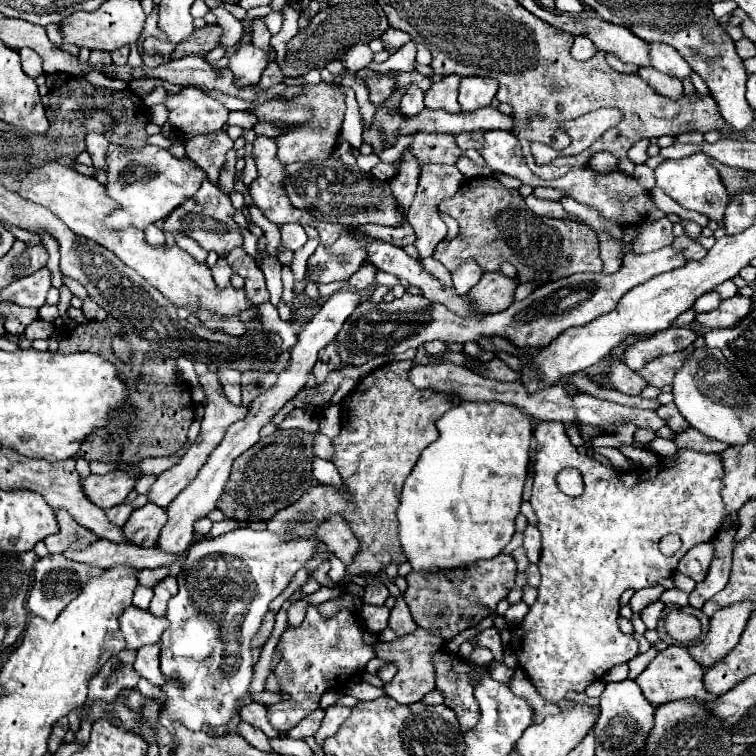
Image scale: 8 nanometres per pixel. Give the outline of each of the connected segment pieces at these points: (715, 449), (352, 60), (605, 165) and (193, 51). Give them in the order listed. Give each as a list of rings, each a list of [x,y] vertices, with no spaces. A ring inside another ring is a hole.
[[[694,427],[678,433],[674,443],[678,445],[678,449],[692,449],[692,451],[700,451],[700,453],[722,453],[728,449],[726,443],[710,443],[710,437],[702,435]]]
[[[354,45],[352,49],[348,49],[348,53],[344,53],[340,61],[346,69],[360,71],[372,63],[372,51],[368,45]]]
[[[608,151],[596,153],[590,161],[590,169],[598,171],[598,173],[610,173],[610,171],[614,171],[614,157]]]
[[[204,25],[202,29],[194,29],[188,41],[176,45],[172,59],[180,59],[186,55],[206,55],[216,47],[216,25]]]

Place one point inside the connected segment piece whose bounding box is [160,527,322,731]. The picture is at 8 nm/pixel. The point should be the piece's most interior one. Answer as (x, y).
(226, 584)

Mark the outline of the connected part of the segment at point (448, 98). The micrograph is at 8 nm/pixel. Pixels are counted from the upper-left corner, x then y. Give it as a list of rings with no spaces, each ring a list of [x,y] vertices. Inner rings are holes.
[[[448,75],[442,81],[434,83],[426,91],[426,107],[428,109],[444,109],[448,113],[462,113],[462,107],[458,103],[458,85],[460,77],[458,75]]]

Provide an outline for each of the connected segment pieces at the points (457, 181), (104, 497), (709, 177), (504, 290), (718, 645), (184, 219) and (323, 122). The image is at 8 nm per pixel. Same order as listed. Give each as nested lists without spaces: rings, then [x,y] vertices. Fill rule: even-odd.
[[[426,164],[422,166],[422,175],[420,175],[416,197],[414,197],[414,201],[412,201],[412,205],[410,205],[408,213],[406,213],[406,219],[412,225],[414,233],[416,233],[416,243],[414,245],[416,245],[418,253],[420,253],[420,259],[432,257],[436,245],[446,237],[448,227],[438,217],[438,205],[440,205],[442,199],[452,197],[460,189],[462,181],[464,181],[464,177],[462,177],[462,173],[460,173],[456,165]]]
[[[114,471],[108,475],[88,475],[82,481],[82,489],[84,495],[94,501],[94,505],[108,511],[112,505],[120,505],[126,501],[126,497],[134,491],[134,483],[134,477],[122,471]]]
[[[696,153],[684,159],[666,159],[654,169],[654,175],[656,175],[656,187],[660,187],[666,195],[670,195],[684,209],[704,213],[708,219],[714,219],[714,221],[724,219],[728,193],[720,181],[718,171],[708,163],[708,157],[704,153]]]
[[[492,271],[484,273],[480,283],[468,291],[468,297],[474,309],[482,313],[498,313],[512,305],[514,291],[518,285],[518,275],[510,279],[502,271]]]
[[[746,601],[720,609],[712,615],[706,639],[700,645],[688,647],[690,655],[702,665],[702,669],[710,669],[716,661],[724,659],[738,645],[738,639],[752,613],[752,607],[754,603]]]
[[[204,181],[202,187],[200,187],[200,191],[192,199],[188,199],[184,205],[180,205],[178,209],[174,209],[172,215],[168,215],[168,219],[164,221],[164,231],[188,235],[194,241],[198,241],[200,247],[204,247],[206,251],[216,251],[220,257],[226,257],[234,247],[240,247],[242,245],[240,227],[232,219],[234,217],[234,211],[236,209],[232,207],[230,197],[224,195],[210,181]]]
[[[320,81],[318,85],[312,83],[302,83],[302,93],[296,95],[292,101],[296,101],[296,105],[306,105],[312,109],[312,121],[308,121],[308,125],[298,125],[288,133],[282,133],[276,137],[276,145],[278,145],[278,159],[282,161],[282,165],[288,163],[296,163],[296,161],[320,161],[320,159],[328,159],[334,151],[334,147],[338,145],[338,135],[342,129],[342,121],[344,121],[344,111],[346,111],[346,95],[342,91],[340,85],[336,83],[326,83]]]

